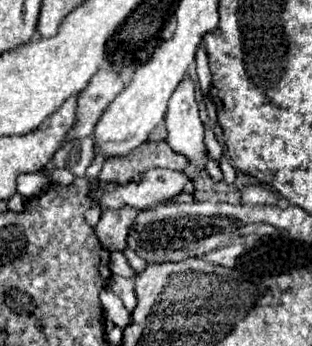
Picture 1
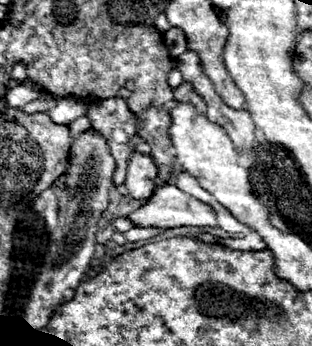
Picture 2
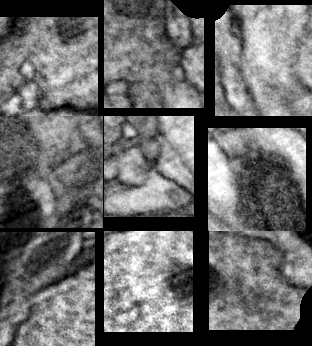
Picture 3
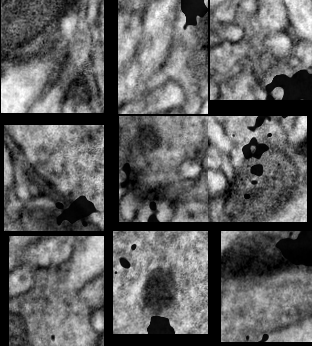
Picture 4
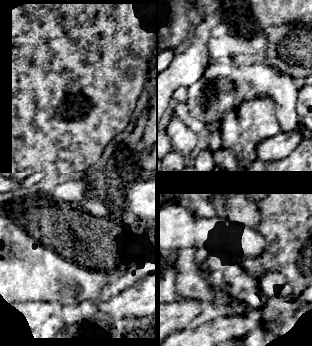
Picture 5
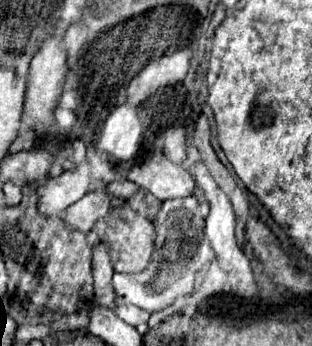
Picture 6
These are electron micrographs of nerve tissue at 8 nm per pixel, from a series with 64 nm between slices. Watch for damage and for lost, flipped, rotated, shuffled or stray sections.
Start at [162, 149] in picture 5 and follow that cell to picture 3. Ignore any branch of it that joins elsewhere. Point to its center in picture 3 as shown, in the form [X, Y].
[131, 168]

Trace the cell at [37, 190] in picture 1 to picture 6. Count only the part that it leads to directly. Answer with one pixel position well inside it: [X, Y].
[13, 193]

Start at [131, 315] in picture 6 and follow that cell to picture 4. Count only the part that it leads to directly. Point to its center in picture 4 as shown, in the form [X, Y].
[209, 158]

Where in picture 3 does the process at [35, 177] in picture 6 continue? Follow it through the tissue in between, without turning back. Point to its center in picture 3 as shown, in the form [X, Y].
[193, 60]

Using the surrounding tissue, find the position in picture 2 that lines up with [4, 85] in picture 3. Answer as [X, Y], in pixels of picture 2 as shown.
[4, 78]

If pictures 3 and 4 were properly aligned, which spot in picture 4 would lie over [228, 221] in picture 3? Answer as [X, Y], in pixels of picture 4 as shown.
[62, 56]

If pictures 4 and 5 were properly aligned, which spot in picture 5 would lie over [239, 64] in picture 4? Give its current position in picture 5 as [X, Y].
[224, 135]

